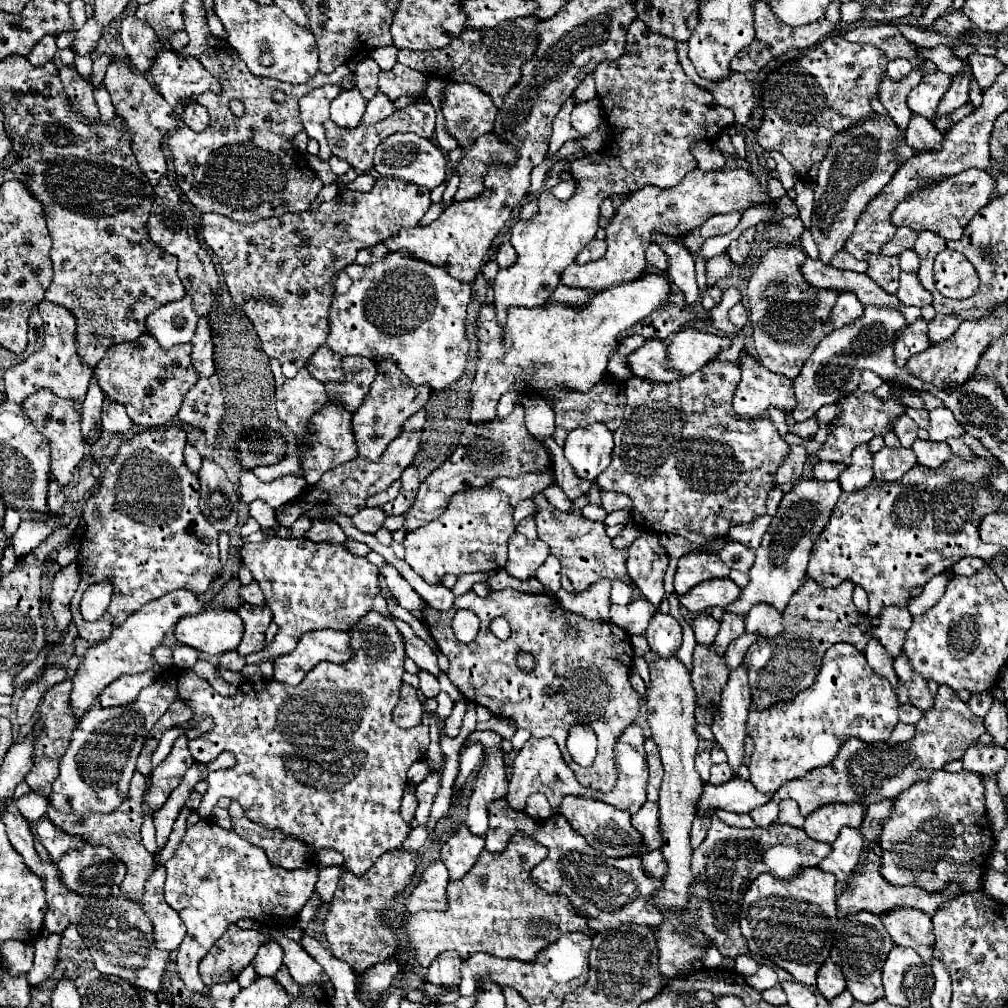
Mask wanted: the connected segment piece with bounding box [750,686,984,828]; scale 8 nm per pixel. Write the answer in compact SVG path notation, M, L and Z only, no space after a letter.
M940 686L936 692L936 704L924 718L916 724L916 736L902 744L892 742L862 742L858 738L846 740L832 764L816 768L806 776L784 784L772 800L750 812L756 826L768 828L778 820L778 804L786 798L798 802L800 814L808 816L824 804L854 804L862 802L868 808L872 802L896 798L920 776L930 776L934 770L940 770L946 762L960 760L964 752L984 734L984 720L974 716L970 708L958 700L956 692L948 686Z

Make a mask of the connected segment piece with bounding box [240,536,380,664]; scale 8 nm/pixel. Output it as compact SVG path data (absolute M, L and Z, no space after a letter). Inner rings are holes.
M270 538L260 544L244 544L240 550L244 566L264 592L266 606L272 610L272 620L278 624L274 642L264 652L246 656L248 664L260 664L266 658L288 654L296 648L302 634L310 630L340 630L348 632L372 610L372 600L380 594L378 568L366 558L356 558L340 544Z

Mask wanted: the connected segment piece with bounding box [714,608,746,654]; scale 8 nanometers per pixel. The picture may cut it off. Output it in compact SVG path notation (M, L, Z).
M724 608L724 618L720 622L720 632L718 632L716 640L714 640L714 650L718 654L724 654L728 644L732 640L736 640L740 634L744 634L744 624L746 624L746 616L734 614L728 608Z

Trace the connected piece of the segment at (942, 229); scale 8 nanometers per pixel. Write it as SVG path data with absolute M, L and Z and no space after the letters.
M964 170L960 174L942 178L932 182L928 188L918 188L912 194L908 194L906 200L902 200L894 212L892 212L892 224L896 228L908 226L914 232L930 230L946 240L960 240L964 228L972 220L972 216L984 208L994 194L994 180L986 170Z

